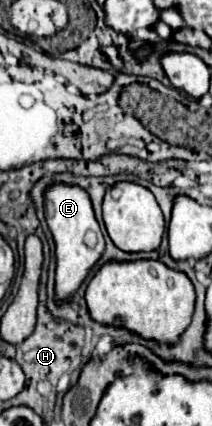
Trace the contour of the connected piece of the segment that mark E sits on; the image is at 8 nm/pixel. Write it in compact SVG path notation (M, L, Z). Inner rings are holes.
M68 183L48 185L48 189L44 191L44 213L56 243L56 299L64 301L72 297L72 293L80 287L80 283L88 275L90 267L100 259L104 251L104 237L94 217L90 195L80 185L68 185ZM88 231L96 233L96 245L92 247L86 243Z

